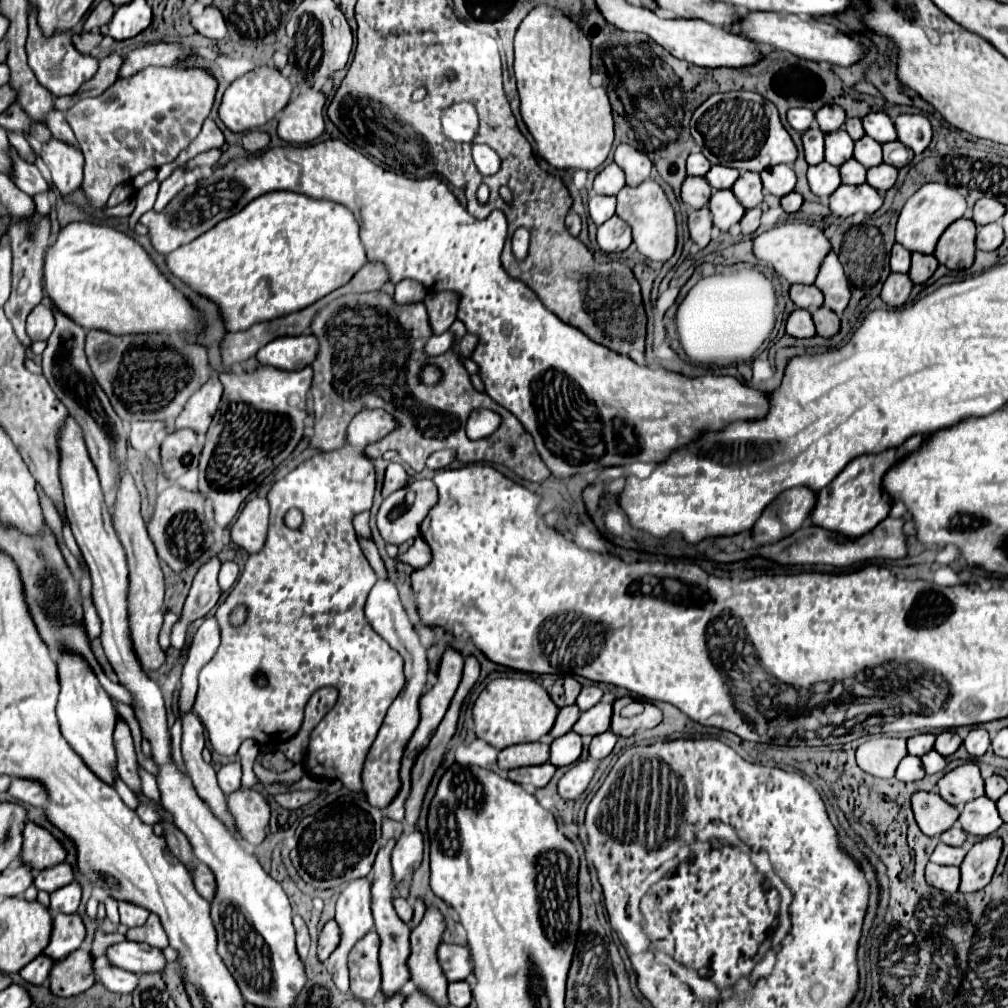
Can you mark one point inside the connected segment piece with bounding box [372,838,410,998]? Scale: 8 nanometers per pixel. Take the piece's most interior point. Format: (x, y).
(394, 945)

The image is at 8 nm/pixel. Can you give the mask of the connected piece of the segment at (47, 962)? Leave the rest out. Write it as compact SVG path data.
M40 954L34 962L26 964L26 966L20 970L20 976L22 976L26 982L30 982L30 984L40 986L40 984L44 984L44 982L48 980L48 974L50 974L50 970L52 970L52 964L54 964L54 962L52 962L48 956Z

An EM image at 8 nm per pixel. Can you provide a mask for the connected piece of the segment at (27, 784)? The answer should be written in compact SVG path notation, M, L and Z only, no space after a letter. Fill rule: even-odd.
M12 778L10 786L8 786L8 794L12 798L16 798L16 802L20 802L20 804L28 804L28 806L36 806L36 808L44 808L48 802L46 790L38 782L30 782L30 780Z

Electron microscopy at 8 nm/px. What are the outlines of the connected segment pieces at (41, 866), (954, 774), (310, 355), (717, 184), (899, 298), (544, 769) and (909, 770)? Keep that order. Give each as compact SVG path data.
M28 822L22 830L22 858L20 862L32 870L46 870L54 864L64 862L66 850L62 844L44 828Z
M970 762L950 770L938 780L938 790L948 804L964 808L970 800L984 796L984 780L980 776L980 768Z
M312 334L282 336L266 344L258 354L258 362L280 370L302 370L312 364L318 354L318 340Z
M712 166L710 172L706 174L708 184L712 186L712 190L726 190L732 188L734 182L738 180L740 172L734 168L726 168L726 166Z
M892 272L888 276L888 280L884 282L884 288L882 288L880 298L888 306L892 306L892 308L900 308L906 302L910 302L912 288L914 288L914 282L910 280L908 274L896 274L896 272Z
M546 762L546 764L540 764L540 766L526 766L526 768L510 770L508 778L512 782L518 782L518 784L532 784L536 788L542 788L550 782L554 772L556 772L556 768L550 762Z
M906 756L898 770L896 770L896 778L902 780L902 782L914 782L914 780L922 780L926 776L924 772L924 766L922 766L922 760L916 758L916 756Z

